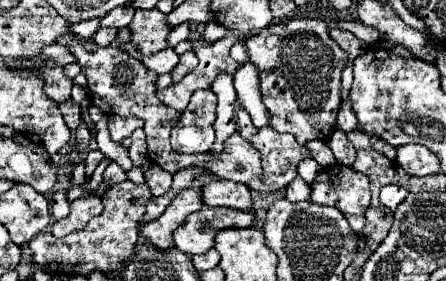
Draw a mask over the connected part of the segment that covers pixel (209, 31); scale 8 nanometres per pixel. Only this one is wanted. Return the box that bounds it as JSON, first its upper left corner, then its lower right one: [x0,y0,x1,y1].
[204,21,228,43]

